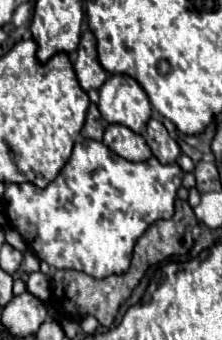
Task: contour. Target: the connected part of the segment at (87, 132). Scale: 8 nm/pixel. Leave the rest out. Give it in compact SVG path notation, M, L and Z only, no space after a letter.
M91 103L91 105L89 105L89 111L87 111L85 125L83 125L83 129L81 129L81 135L83 135L83 137L87 137L87 139L101 141L103 131L105 131L105 121L101 119L101 113L99 113L97 105L95 105L95 103Z

